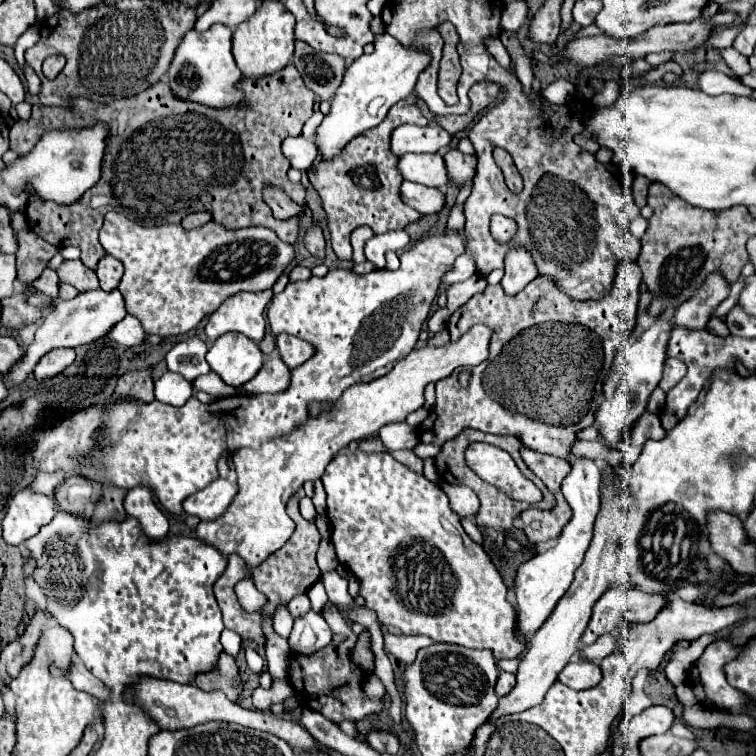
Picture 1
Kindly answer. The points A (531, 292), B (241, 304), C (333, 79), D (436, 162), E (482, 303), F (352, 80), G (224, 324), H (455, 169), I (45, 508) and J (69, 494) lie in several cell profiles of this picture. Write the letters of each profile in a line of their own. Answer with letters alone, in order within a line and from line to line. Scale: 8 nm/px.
A E
B G
C
D
F
H
I
J

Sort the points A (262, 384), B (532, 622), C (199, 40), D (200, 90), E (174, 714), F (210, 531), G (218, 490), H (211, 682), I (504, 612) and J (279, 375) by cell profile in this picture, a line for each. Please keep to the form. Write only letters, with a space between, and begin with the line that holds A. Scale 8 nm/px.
A J
B
C D
E
F
G
H
I

